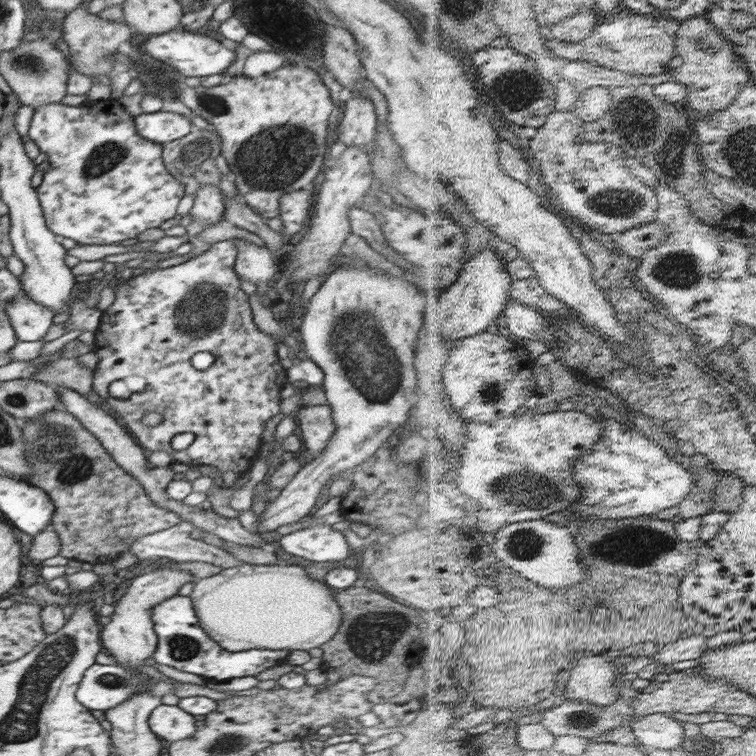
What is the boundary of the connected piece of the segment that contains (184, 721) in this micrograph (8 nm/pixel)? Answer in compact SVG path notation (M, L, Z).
M158 706L149 717L149 728L161 740L171 743L196 734L196 718L178 706Z

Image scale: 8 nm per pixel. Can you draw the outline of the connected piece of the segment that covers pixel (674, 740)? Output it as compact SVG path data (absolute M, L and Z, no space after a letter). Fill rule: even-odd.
M653 713L633 724L633 731L640 743L649 748L676 750L685 744L684 723L668 713Z

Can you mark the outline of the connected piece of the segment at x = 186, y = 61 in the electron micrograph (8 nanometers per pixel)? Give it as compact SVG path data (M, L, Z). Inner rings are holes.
M170 31L162 35L150 35L148 40L140 44L141 52L149 54L151 58L171 66L174 70L187 76L210 76L210 74L225 74L226 69L236 58L234 50L222 45L220 38L202 36L186 31Z

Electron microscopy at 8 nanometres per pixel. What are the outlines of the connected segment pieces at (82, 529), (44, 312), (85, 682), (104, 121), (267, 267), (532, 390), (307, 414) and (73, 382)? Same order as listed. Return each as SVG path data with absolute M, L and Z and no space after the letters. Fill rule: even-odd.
M52 409L36 418L22 420L21 429L26 445L23 451L26 460L30 462L31 473L28 476L18 477L46 491L46 494L52 499L54 516L51 520L51 528L58 533L61 540L61 551L59 552L61 556L80 560L85 565L106 564L130 549L129 544L121 540L140 538L154 532L168 530L181 521L178 513L158 507L156 502L145 493L143 486L117 465L117 462L101 445L97 436L86 430L80 420L74 418L66 410Z
M16 296L6 307L8 318L18 340L24 342L40 341L52 326L55 312L42 304L36 304L28 296Z
M94 663L90 668L84 672L81 683L77 688L75 697L82 706L88 708L88 710L98 710L103 713L108 712L110 708L116 708L121 704L124 704L130 695L137 693L138 691L148 691L151 695L160 697L160 701L163 696L168 694L175 694L172 687L172 683L166 683L162 680L141 676L138 672L128 672L120 665L102 665Z
M112 98L80 106L53 102L35 109L28 138L36 143L40 152L44 152L50 162L36 191L46 226L59 239L70 238L80 245L112 244L136 238L148 228L159 228L162 223L176 216L176 208L185 195L185 185L167 171L162 160L163 145L137 134L135 117L119 100Z
M240 242L238 244L238 256L233 266L236 276L250 281L250 284L258 284L264 280L272 282L272 276L281 267L274 263L274 258L270 249L258 247L254 244Z
M486 331L453 343L450 360L444 369L444 384L454 406L469 423L487 423L513 415L532 396L540 394L535 366L534 356L519 339Z
M330 405L300 406L293 415L300 425L300 434L306 446L320 446L322 450L334 434L335 424Z
M59 358L39 370L32 379L44 381L56 388L71 388L82 395L92 392L94 373L95 369L80 365L78 358Z

